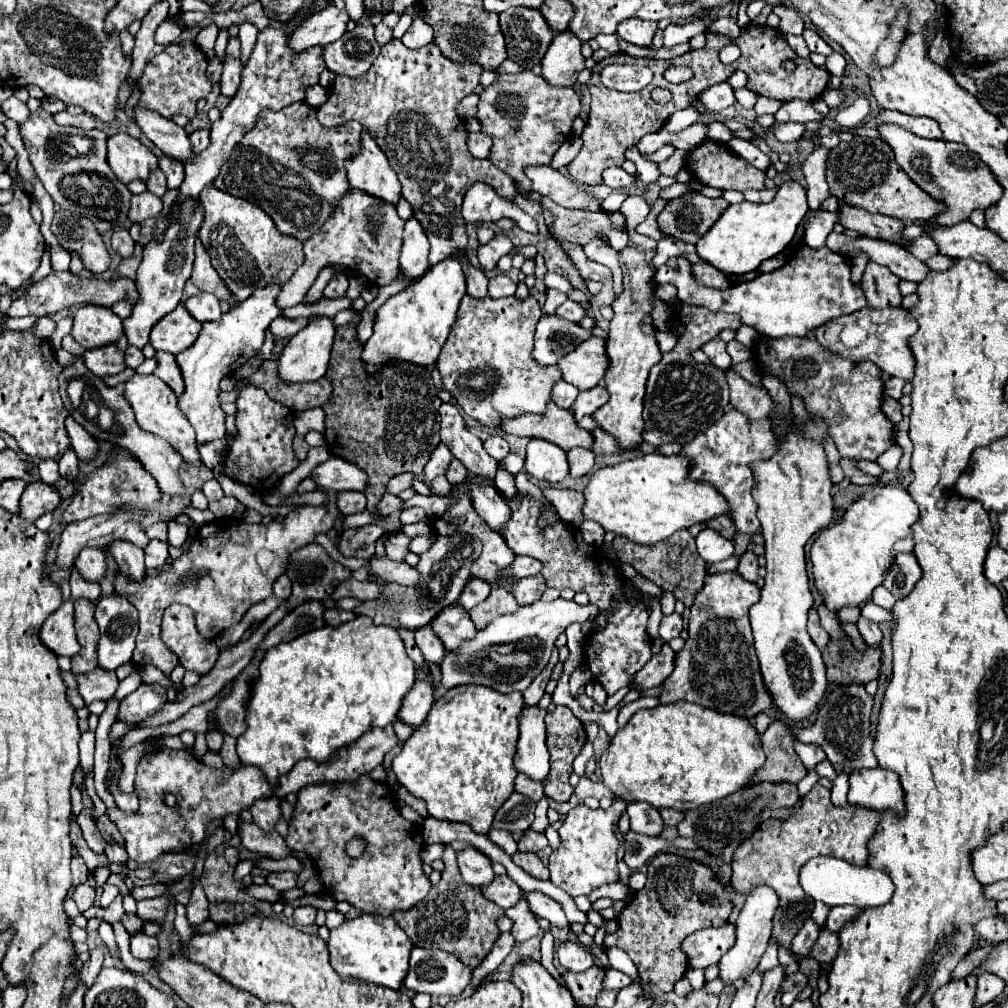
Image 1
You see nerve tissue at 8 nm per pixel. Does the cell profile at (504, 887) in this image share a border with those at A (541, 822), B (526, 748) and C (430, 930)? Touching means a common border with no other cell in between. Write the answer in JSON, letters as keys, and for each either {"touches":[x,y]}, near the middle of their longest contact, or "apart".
{"A":"apart","B":"apart","C":{"touches":[490,900]}}

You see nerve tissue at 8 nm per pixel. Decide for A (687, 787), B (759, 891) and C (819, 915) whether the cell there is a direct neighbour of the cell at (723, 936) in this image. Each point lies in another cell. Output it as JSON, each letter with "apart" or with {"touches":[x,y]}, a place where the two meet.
{"A":"apart","B":{"touches":[731,946]},"C":"apart"}

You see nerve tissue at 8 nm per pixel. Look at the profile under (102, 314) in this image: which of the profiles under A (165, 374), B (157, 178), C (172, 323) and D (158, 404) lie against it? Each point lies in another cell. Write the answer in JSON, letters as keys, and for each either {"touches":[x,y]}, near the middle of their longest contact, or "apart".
{"A":"apart","B":"apart","C":"apart","D":"apart"}

